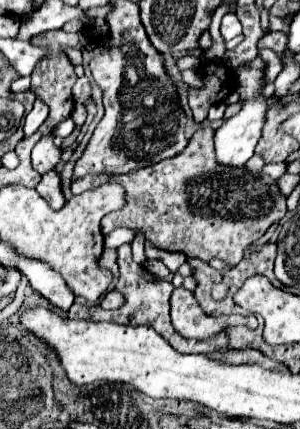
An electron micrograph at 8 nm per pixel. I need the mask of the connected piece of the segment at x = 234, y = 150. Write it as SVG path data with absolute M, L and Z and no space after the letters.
M259 56L235 72L235 90L241 96L241 110L233 118L225 120L221 128L215 132L215 152L221 164L243 166L255 152L255 146L261 138L261 132L267 120L267 110L269 110L267 98L263 96L263 88L265 88L263 78L265 78L265 62Z

